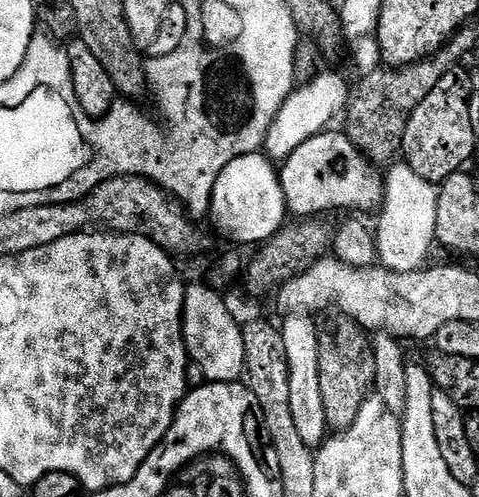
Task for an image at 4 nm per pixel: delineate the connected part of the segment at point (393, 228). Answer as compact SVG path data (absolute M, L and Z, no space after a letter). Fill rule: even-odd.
M397 163L388 170L385 200L381 213L381 226L375 229L377 255L386 269L424 270L437 235L438 190L434 182L425 181L411 167ZM389 174L389 177L388 177Z

